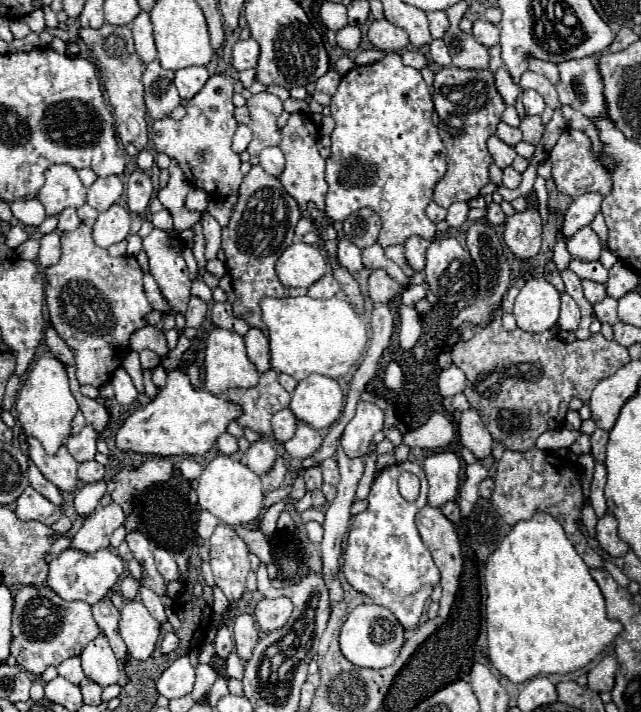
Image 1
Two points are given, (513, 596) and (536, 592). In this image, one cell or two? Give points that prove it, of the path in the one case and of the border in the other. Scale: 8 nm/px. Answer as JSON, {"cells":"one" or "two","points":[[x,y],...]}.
{"cells":"one","points":[[524,594]]}

